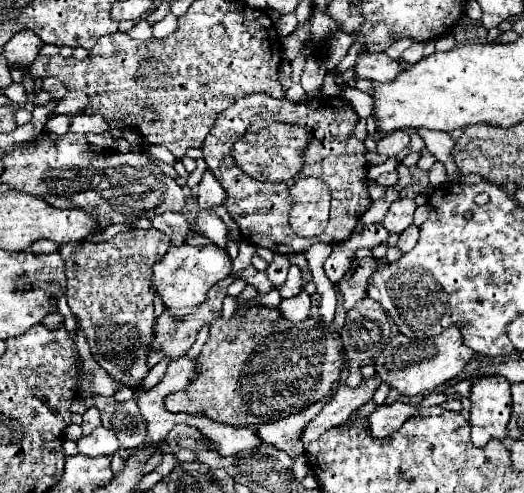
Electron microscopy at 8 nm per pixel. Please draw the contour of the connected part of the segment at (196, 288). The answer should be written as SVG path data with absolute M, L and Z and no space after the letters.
M206 245L206 247L170 247L168 255L160 263L154 265L152 273L152 291L164 301L164 307L176 317L182 319L192 309L196 309L200 303L204 303L204 297L212 285L226 279L232 271L232 261L224 249L218 245Z

